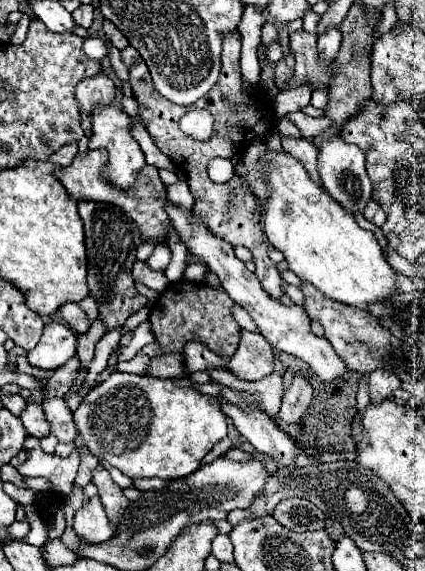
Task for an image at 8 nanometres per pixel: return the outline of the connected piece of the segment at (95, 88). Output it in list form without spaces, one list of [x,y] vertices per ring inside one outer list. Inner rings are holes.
[[[99,71],[97,75],[83,79],[77,89],[75,89],[75,99],[79,103],[79,113],[81,113],[81,127],[85,131],[85,135],[91,135],[91,111],[97,103],[111,103],[115,99],[117,93],[117,85],[113,83],[113,79],[105,73]]]

